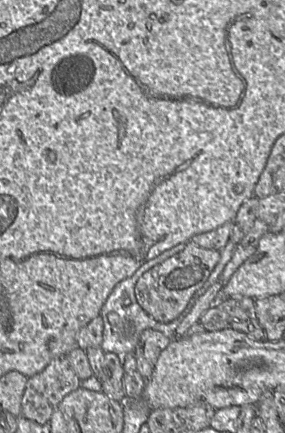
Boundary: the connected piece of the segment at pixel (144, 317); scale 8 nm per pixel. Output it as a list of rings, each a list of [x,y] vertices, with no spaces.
[[[135,296],[133,302],[129,301],[128,308],[123,309],[121,317],[112,311],[106,316],[100,312],[100,316],[103,320],[103,341],[100,347],[104,352],[118,355],[122,361],[128,353],[133,354],[145,329],[158,330],[173,339],[183,318],[181,315],[168,323],[157,321],[140,307]]]

